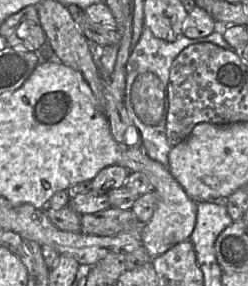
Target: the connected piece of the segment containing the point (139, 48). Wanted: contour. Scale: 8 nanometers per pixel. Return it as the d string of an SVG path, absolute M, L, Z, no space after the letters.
M146 25L141 37L133 49L128 63L126 75L125 106L135 127L138 129L143 148L153 160L168 168L168 155L173 147L167 138L166 123L169 109L169 79L170 69L175 58L182 50L191 44L200 42L214 43L222 48L232 48L224 39L223 34L214 31L209 36L188 38L182 34L175 41L168 42L154 36Z

